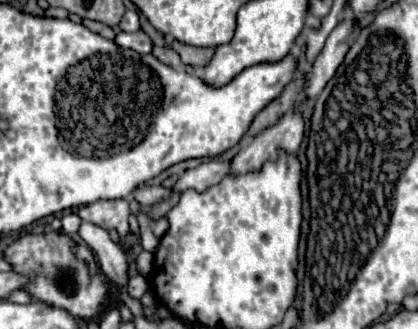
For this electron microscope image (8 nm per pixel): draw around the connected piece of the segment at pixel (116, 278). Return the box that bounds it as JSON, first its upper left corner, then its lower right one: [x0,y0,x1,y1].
[78,222,128,288]

